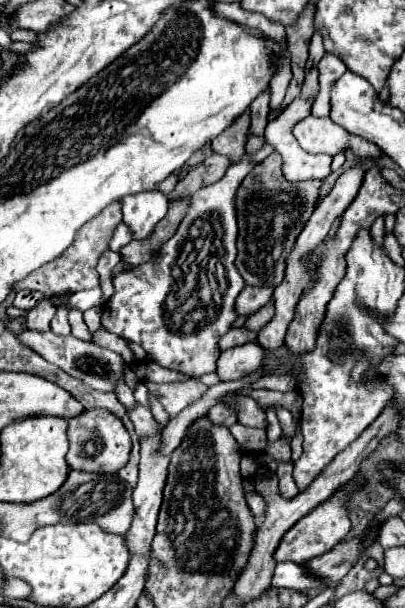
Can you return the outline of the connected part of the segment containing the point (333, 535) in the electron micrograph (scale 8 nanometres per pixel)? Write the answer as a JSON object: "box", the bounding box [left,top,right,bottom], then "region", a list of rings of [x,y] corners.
{"box":[273,487,351,563],"region":[[[351,487],[339,489],[331,499],[327,499],[325,503],[321,503],[319,507],[315,507],[315,511],[311,511],[309,515],[305,515],[303,519],[299,519],[299,523],[295,523],[283,535],[279,547],[273,553],[273,559],[277,563],[281,563],[281,561],[303,563],[307,559],[313,559],[315,555],[323,555],[323,553],[331,551],[339,541],[343,541],[345,535],[351,529],[351,523],[349,523],[349,517],[347,517],[347,509],[345,509],[345,499],[347,499],[349,491],[351,491]]]}

